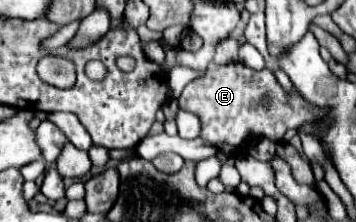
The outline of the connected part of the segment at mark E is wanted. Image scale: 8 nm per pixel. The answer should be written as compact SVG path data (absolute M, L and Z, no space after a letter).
M230 62L226 66L210 64L206 76L186 84L182 94L178 96L178 106L200 118L200 138L230 154L240 152L242 144L250 138L266 136L272 140L282 140L286 130L298 128L306 122L314 122L328 114L328 108L310 106L310 102L306 102L296 88L286 92L276 82L270 70L264 68L262 72L256 72L240 62Z

